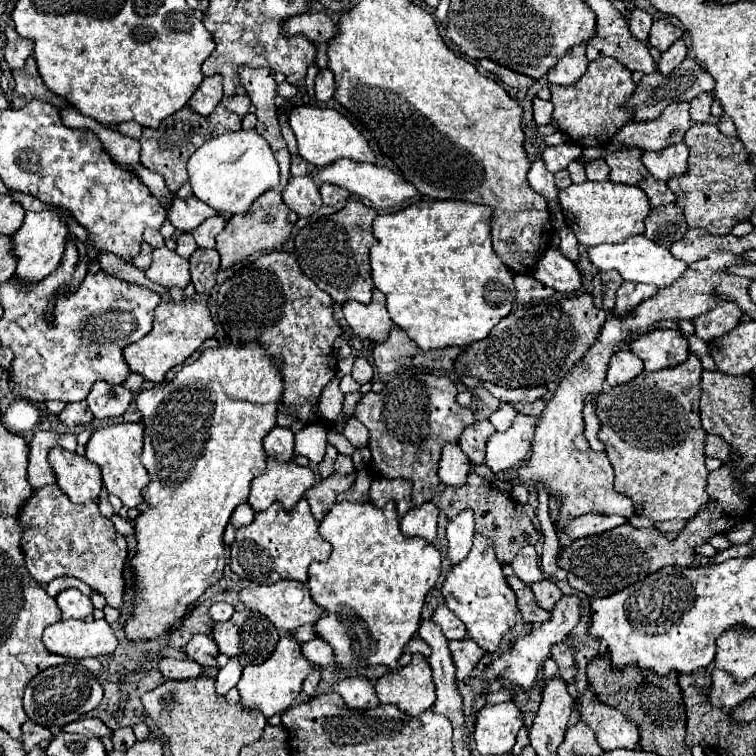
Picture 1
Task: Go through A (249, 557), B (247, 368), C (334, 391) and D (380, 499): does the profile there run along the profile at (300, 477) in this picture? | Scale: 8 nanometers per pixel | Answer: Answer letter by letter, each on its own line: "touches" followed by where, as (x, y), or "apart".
A: touches (280, 506)
B: touches (256, 477)
C: apart
D: apart

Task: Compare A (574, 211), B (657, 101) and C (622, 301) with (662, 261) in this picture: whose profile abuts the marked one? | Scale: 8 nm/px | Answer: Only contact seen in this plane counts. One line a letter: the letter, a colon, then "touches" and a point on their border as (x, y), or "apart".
A: touches (613, 243)
B: apart
C: touches (643, 283)

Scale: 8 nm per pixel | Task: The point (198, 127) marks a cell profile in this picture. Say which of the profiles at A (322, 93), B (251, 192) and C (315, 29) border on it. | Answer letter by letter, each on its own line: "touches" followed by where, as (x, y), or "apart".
A: apart
B: touches (202, 145)
C: apart

